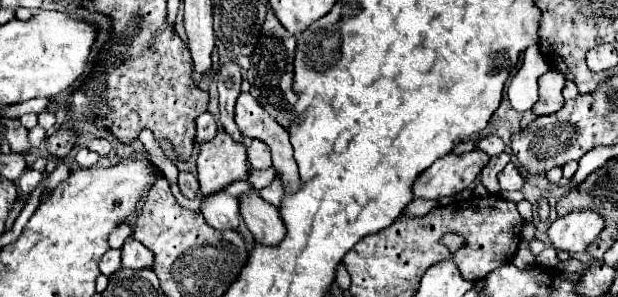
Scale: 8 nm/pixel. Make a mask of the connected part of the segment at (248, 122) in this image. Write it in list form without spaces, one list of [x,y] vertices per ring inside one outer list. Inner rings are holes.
[[[240,93],[234,121],[244,137],[260,139],[270,147],[274,167],[282,173],[282,185],[286,191],[298,191],[298,167],[292,157],[288,131],[270,115],[266,115],[266,111],[258,107],[258,101],[252,99],[250,93]]]

